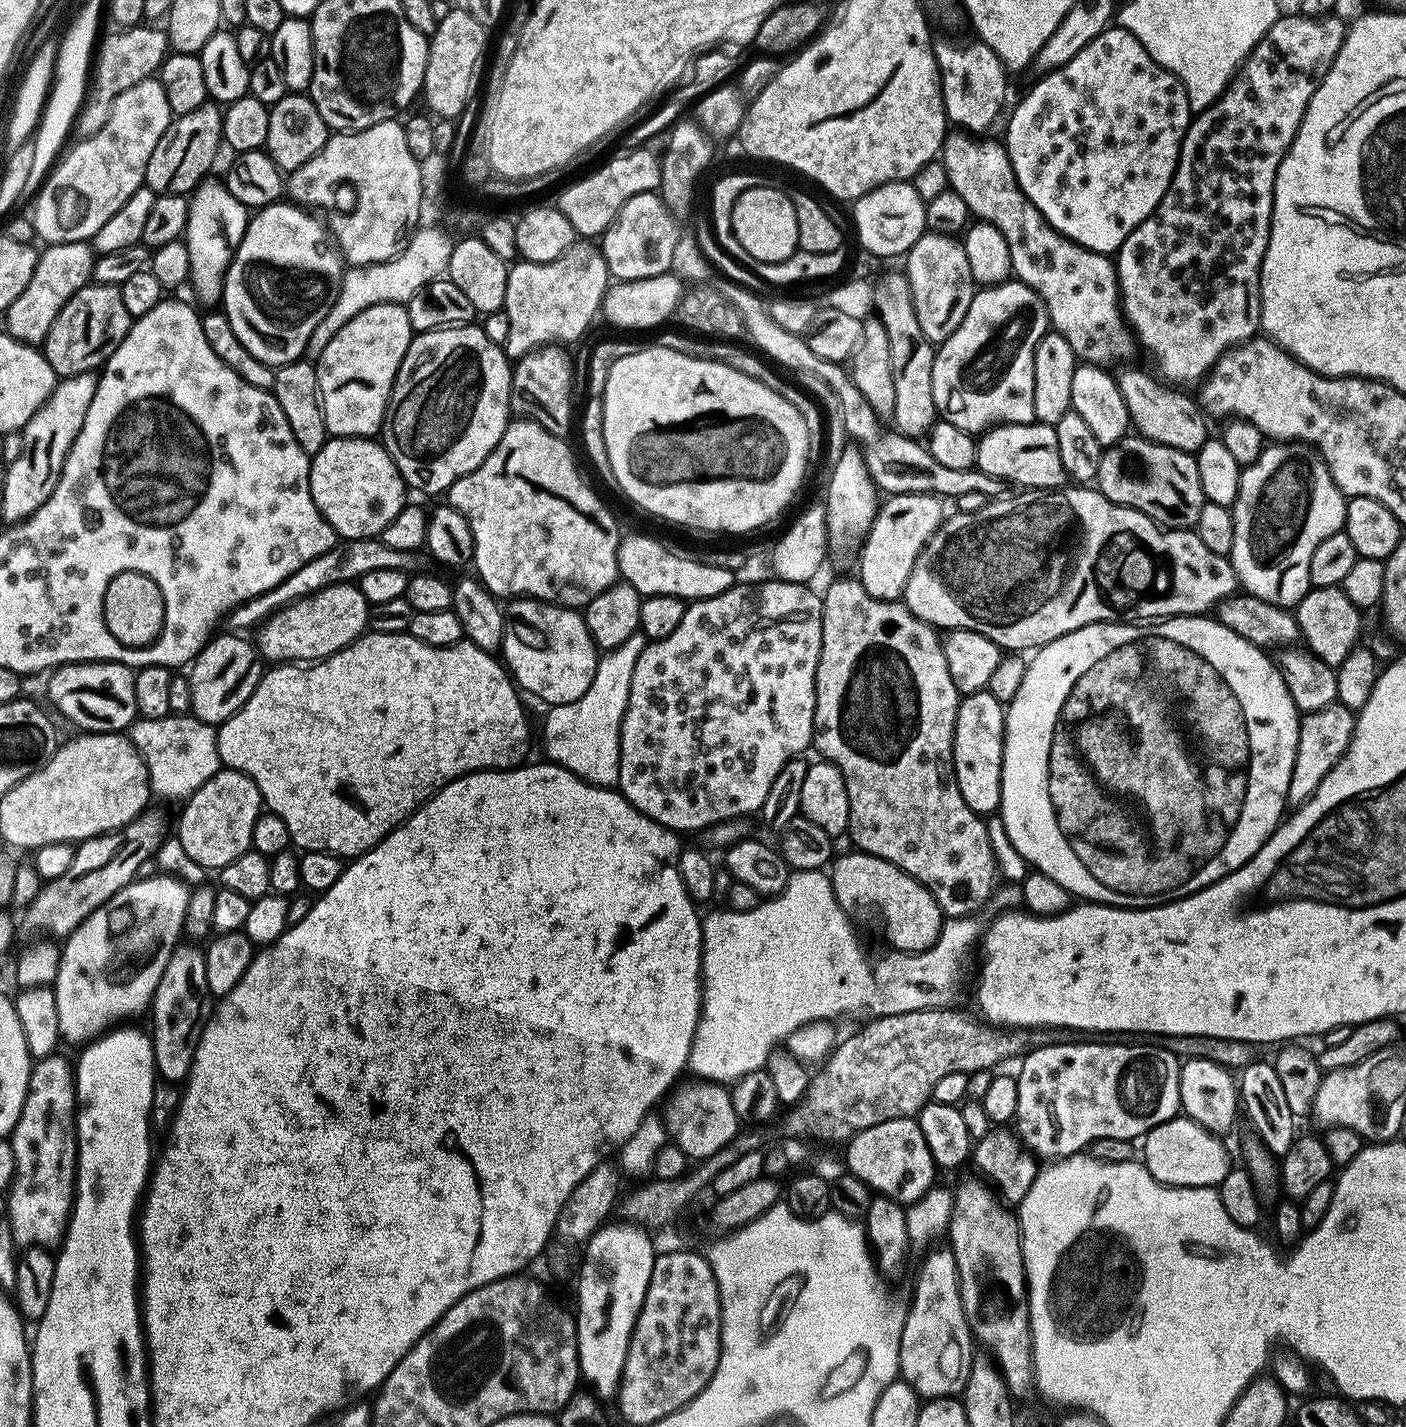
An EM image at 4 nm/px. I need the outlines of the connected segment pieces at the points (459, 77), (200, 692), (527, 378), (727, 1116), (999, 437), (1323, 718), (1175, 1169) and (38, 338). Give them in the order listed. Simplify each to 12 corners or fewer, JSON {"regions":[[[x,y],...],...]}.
{"regions":[[[452,6],[428,42],[422,100],[463,114],[486,28]],[[216,634],[187,673],[191,715],[213,726],[254,694],[258,652]],[[541,346],[515,361],[513,413],[564,438],[572,360]],[[709,1081],[673,1091],[664,1123],[699,1162],[739,1135],[731,1091]],[[1055,427],[987,429],[975,467],[1009,485],[1056,490],[1066,480]],[[1339,702],[1300,718],[1288,804],[1344,756],[1356,725]],[[1185,1116],[1145,1133],[1142,1162],[1160,1184],[1217,1187],[1225,1146]],[[91,243],[50,244],[6,310],[7,335],[43,345],[93,279]]]}

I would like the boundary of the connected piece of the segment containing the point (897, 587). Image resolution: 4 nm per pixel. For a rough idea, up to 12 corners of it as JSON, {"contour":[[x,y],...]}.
{"contour":[[887,497],[863,537],[858,579],[899,601],[945,515],[941,497]]}

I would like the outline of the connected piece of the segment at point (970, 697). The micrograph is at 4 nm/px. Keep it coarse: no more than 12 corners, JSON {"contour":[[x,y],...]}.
{"contour":[[987,690],[958,706],[952,761],[977,814],[1000,806],[1005,705]]}

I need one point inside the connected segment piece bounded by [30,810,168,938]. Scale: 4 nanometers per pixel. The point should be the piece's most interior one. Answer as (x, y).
(100, 866)

